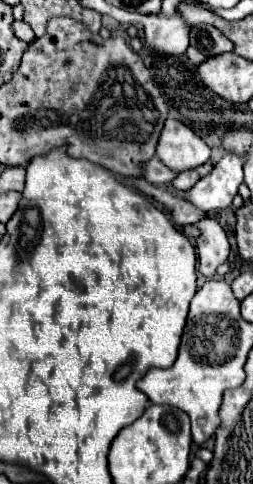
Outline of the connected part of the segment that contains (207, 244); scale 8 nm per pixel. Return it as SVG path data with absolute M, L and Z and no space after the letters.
M211 216L203 218L199 224L201 236L197 238L199 272L203 276L213 276L217 266L221 266L229 256L229 240L225 230Z

